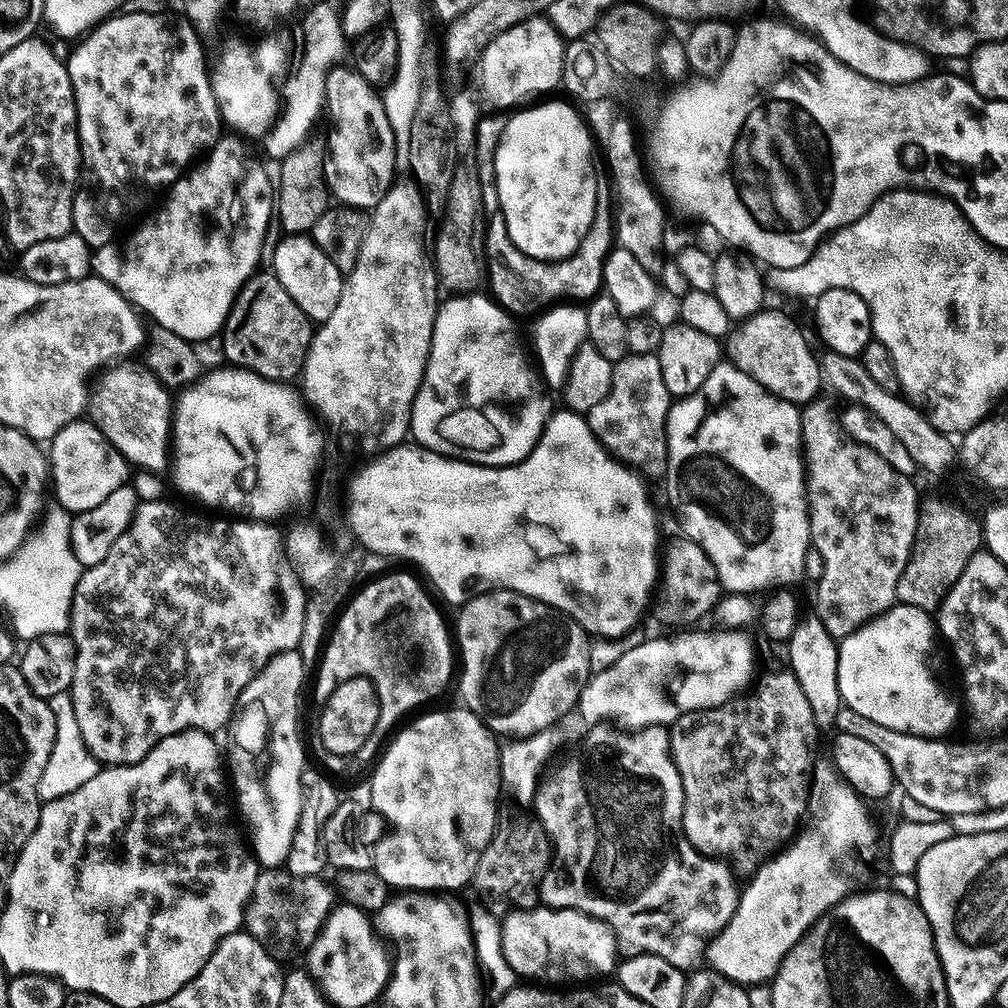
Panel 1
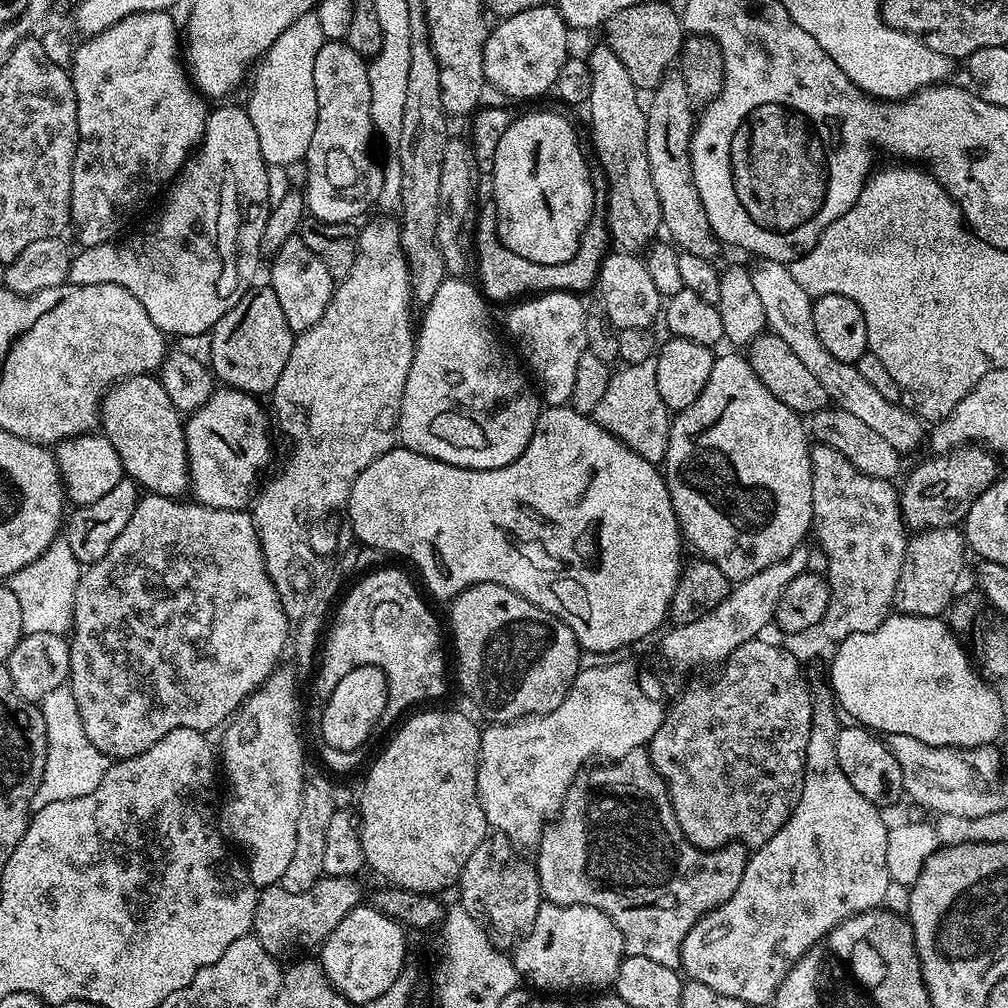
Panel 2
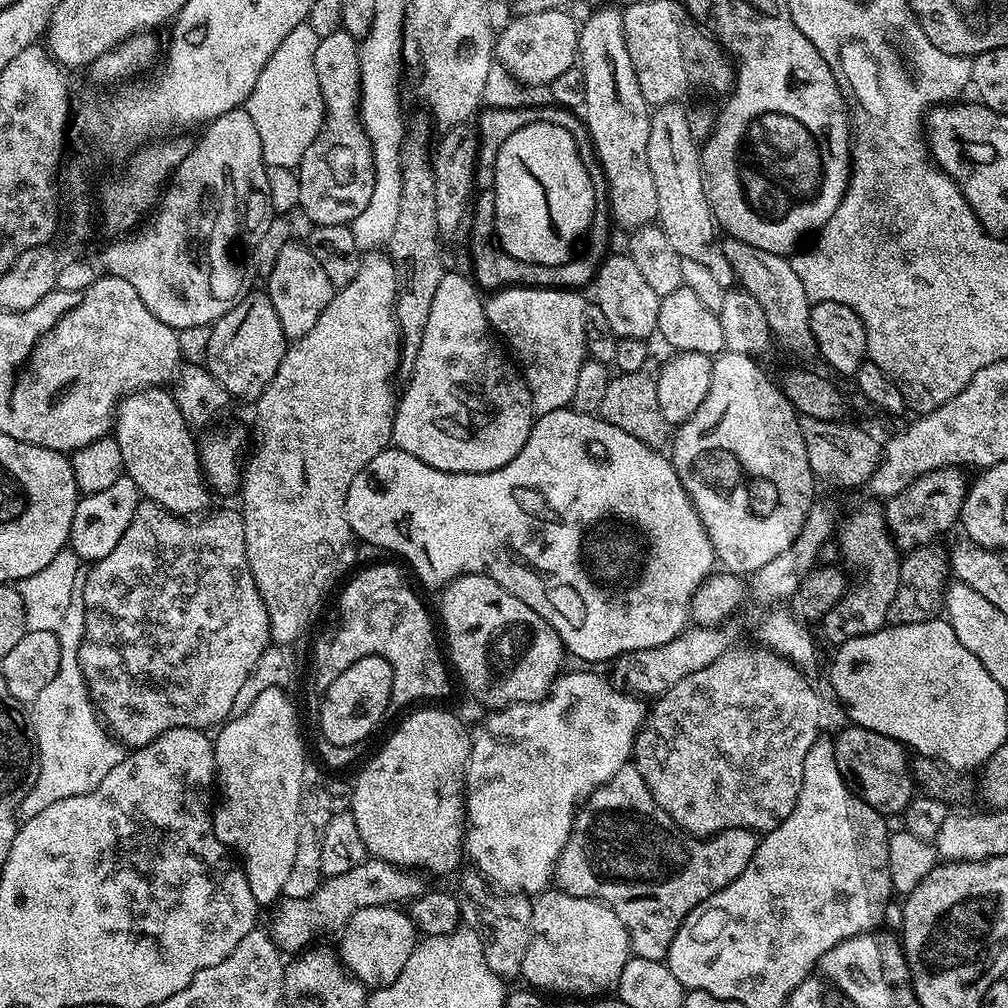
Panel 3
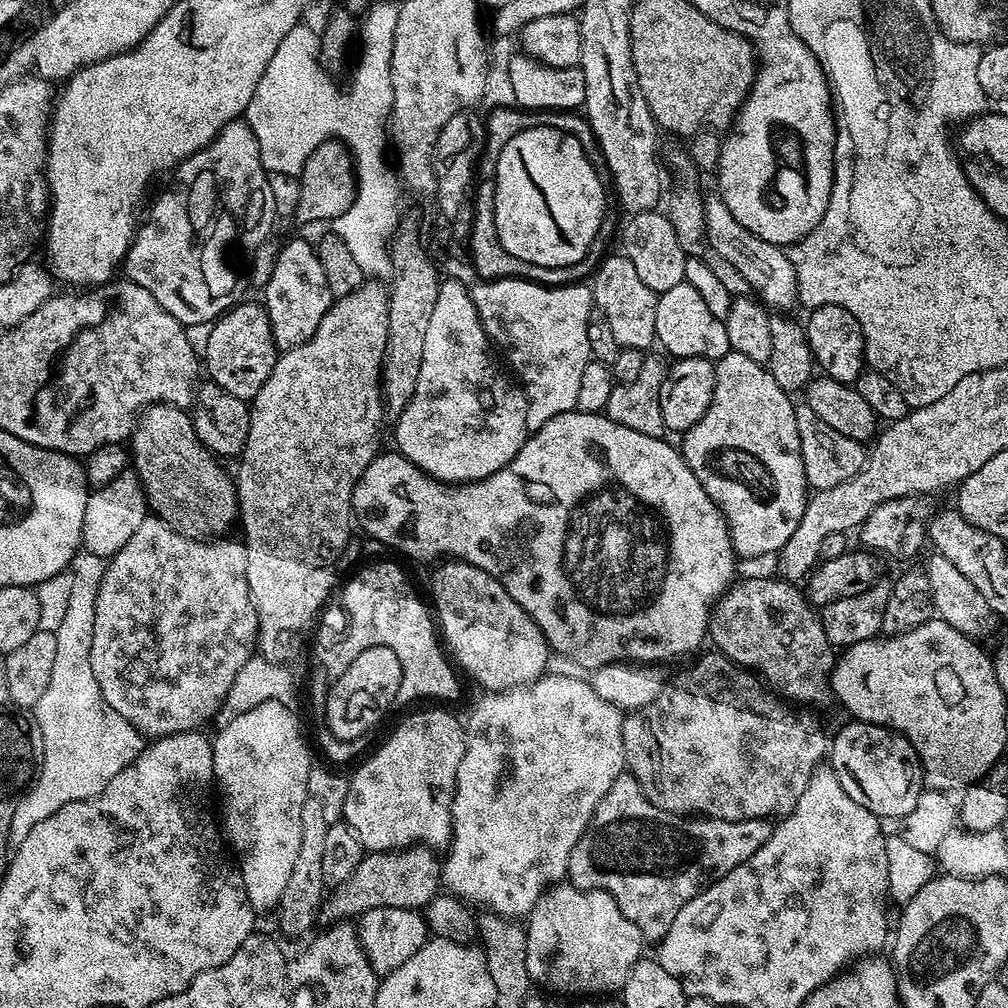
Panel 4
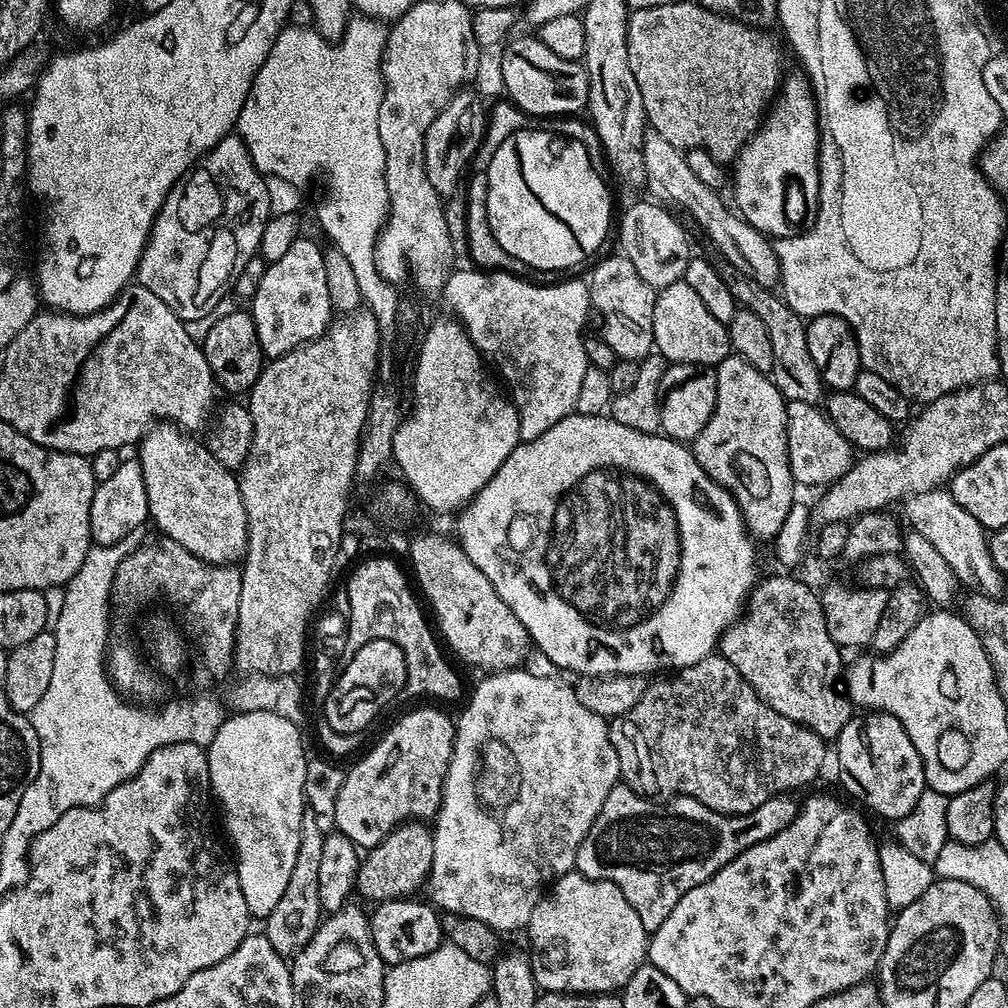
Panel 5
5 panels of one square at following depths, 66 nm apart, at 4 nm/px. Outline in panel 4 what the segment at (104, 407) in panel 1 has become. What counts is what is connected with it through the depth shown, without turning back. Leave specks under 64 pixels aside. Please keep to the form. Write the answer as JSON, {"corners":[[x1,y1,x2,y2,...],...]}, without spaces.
{"corners":[[152,404,149,408,145,408,140,413,136,421,136,430,130,437,130,464,134,469,136,477,140,480,140,485,144,487,144,496,148,499,148,507,155,515,160,516,166,523,174,530,178,530,184,536,189,536,191,540,207,540,211,541,213,538,220,538,225,535,224,532,231,524,235,525,238,520,238,509,236,506,236,485,233,477,224,473,224,468,219,459,213,456,212,451,204,447,202,441,198,438,198,434,192,425,192,417,183,408,175,408,173,404]]}

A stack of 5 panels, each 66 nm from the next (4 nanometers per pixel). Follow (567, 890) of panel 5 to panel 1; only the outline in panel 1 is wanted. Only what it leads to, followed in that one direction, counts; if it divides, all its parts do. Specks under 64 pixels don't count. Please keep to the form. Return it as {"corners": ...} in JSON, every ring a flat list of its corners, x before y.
{"corners":[[543,906,512,910,507,914,509,916,503,917,500,925,501,948,517,977,524,979,525,976,528,982,564,986,567,980,592,982,615,973,618,963,616,939,602,921,578,910]]}

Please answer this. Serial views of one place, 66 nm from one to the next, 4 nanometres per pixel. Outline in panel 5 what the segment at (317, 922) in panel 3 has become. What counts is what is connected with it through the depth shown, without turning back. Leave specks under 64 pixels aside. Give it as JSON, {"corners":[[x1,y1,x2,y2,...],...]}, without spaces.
{"corners":[[405,822,394,830,378,846,367,849,361,859,356,892,371,902,406,900,428,883,428,875,434,866,434,832,427,823]]}

